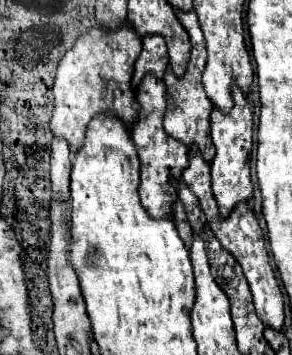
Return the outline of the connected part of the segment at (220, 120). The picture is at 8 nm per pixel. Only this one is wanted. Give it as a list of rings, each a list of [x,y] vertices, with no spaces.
[[[233,85],[233,101],[235,107],[229,113],[213,111],[211,113],[211,139],[215,145],[215,159],[211,163],[211,179],[213,179],[213,195],[219,205],[219,213],[227,217],[241,201],[249,201],[253,197],[253,185],[249,177],[249,153],[253,147],[253,113],[247,97],[239,87]]]

